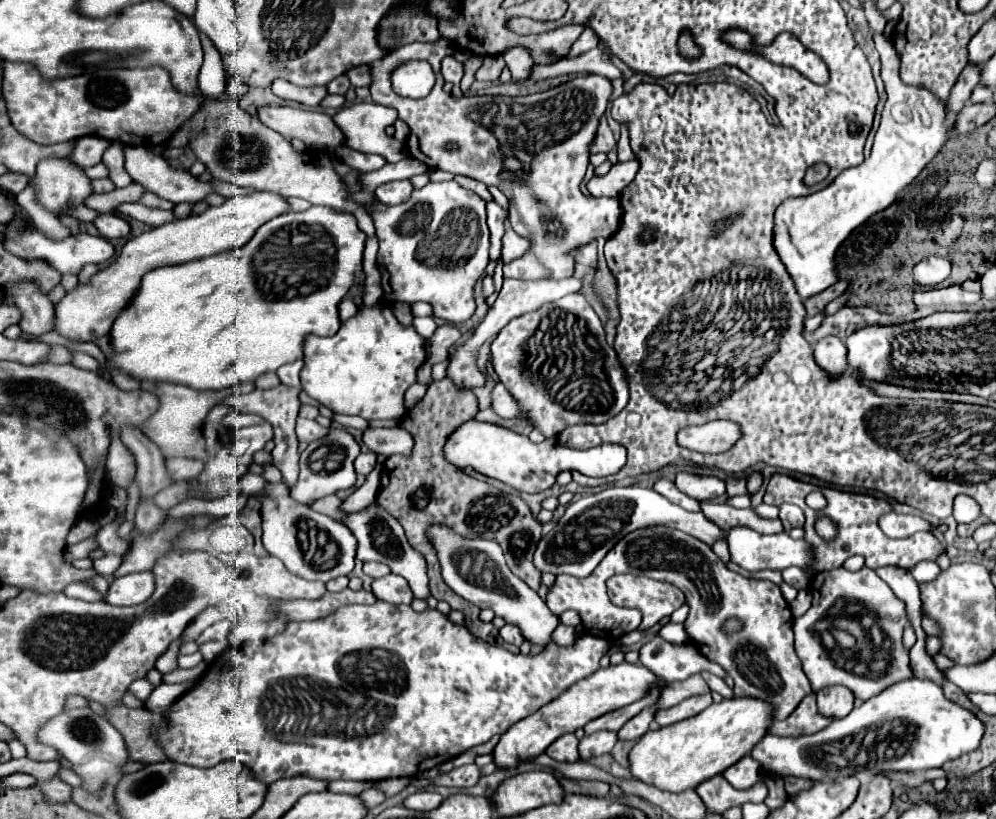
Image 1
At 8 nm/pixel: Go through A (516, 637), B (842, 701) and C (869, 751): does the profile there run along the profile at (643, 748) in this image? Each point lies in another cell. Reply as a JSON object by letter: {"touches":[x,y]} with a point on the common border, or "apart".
{"A":"apart","B":"apart","C":{"touches":[759,742]}}

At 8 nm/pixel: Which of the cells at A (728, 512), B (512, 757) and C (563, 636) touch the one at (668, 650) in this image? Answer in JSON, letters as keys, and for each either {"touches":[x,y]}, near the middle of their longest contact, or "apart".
{"A":"apart","B":{"touches":[653,672]},"C":"apart"}

